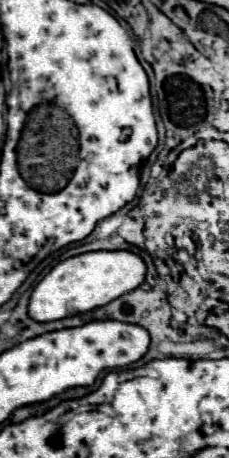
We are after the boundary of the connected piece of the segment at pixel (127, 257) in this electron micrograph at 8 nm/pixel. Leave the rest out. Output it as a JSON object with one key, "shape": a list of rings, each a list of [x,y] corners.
{"shape":[[[94,251],[70,257],[58,263],[32,291],[28,315],[34,321],[56,321],[64,317],[72,317],[84,311],[92,311],[102,307],[116,297],[136,289],[144,281],[146,265],[144,261],[132,251]]]}

